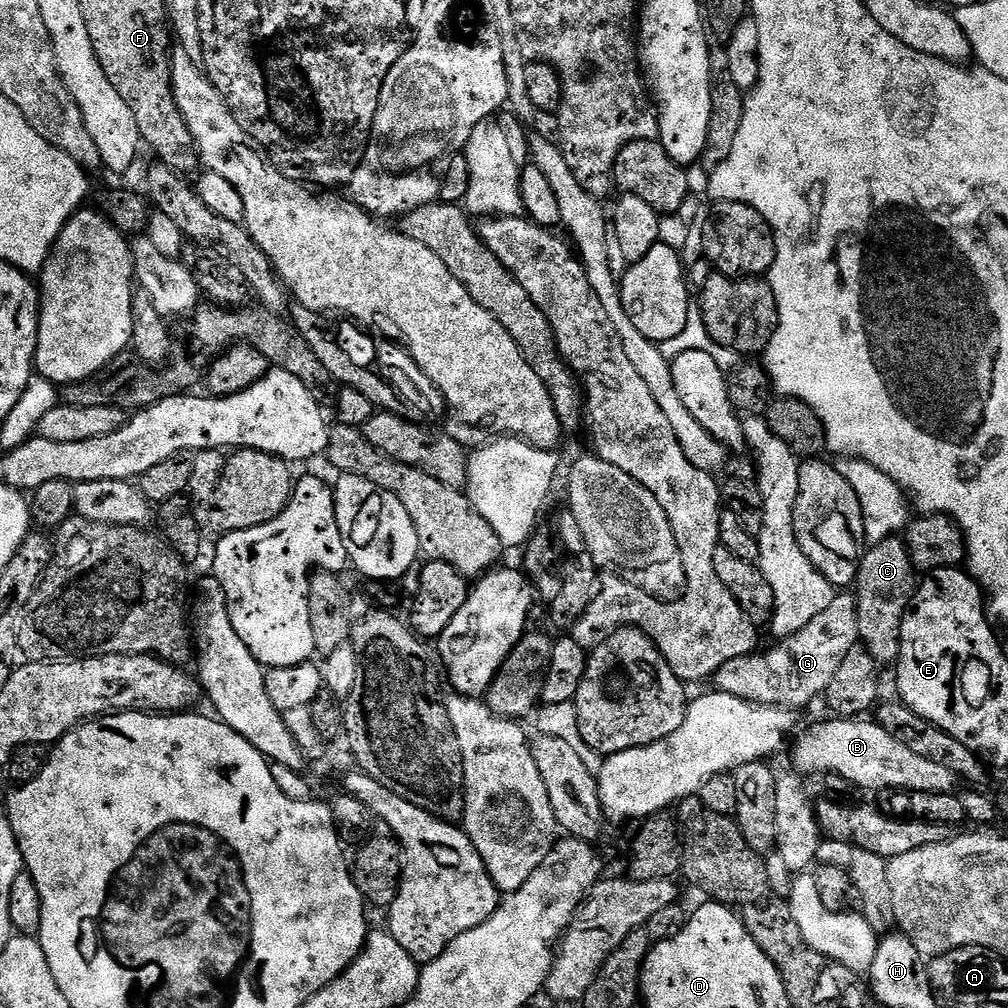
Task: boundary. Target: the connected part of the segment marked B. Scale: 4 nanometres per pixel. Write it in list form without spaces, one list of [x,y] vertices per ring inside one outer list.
[[[828,718],[825,724],[816,724],[813,728],[808,728],[804,733],[801,731],[795,737],[796,745],[792,748],[791,767],[797,773],[805,777],[819,777],[821,774],[835,774],[854,782],[857,788],[867,790],[879,790],[882,788],[906,788],[910,792],[952,792],[957,787],[957,776],[950,770],[945,770],[943,766],[938,766],[938,762],[930,762],[927,758],[921,758],[918,754],[913,754],[902,742],[897,742],[882,726],[868,718]]]

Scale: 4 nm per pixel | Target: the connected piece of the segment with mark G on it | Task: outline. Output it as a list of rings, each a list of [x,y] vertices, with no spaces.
[[[837,594],[834,602],[810,622],[798,634],[781,639],[777,648],[772,648],[769,652],[757,650],[751,656],[734,658],[734,662],[726,662],[716,672],[714,677],[715,691],[734,694],[734,698],[742,698],[751,704],[771,704],[773,708],[787,708],[789,710],[801,710],[807,706],[811,700],[820,700],[824,691],[830,686],[830,681],[834,678],[834,673],[838,666],[842,666],[842,658],[846,658],[850,646],[857,644],[860,638],[858,630],[858,606],[856,605],[855,595]]]

